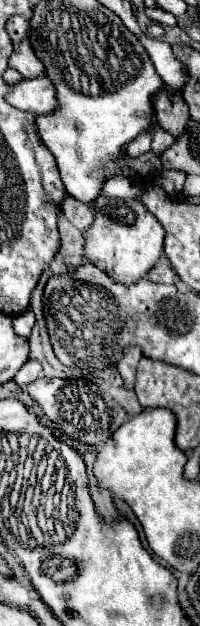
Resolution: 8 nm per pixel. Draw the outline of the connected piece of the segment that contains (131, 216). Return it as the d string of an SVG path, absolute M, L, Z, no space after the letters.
M106 198L94 200L94 222L84 234L84 258L110 278L130 286L148 274L164 250L164 228L144 204L134 198Z

